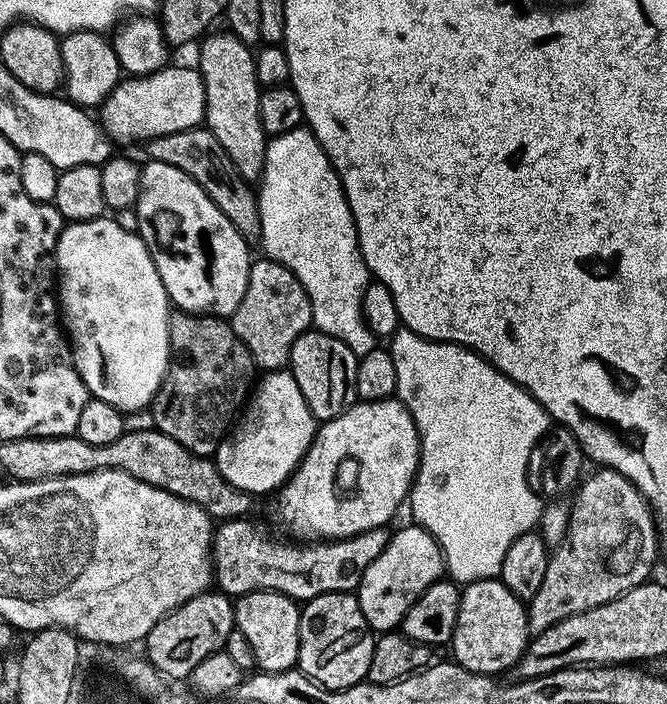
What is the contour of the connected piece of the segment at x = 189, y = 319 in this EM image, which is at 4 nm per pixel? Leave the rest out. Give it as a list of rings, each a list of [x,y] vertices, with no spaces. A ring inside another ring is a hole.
[[[177,311],[168,321],[168,342],[171,356],[168,375],[152,399],[151,423],[156,431],[174,438],[178,446],[186,446],[186,450],[199,456],[215,457],[218,446],[237,423],[253,391],[258,376],[256,364],[250,350],[246,350],[246,346],[234,334],[231,323],[218,316],[194,316],[191,312]]]

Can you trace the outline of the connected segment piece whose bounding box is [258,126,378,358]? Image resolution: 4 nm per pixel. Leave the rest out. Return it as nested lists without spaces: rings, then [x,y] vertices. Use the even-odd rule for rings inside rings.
[[[301,126],[290,130],[286,134],[269,139],[266,158],[264,159],[264,175],[258,181],[258,199],[260,201],[260,221],[262,222],[262,234],[260,235],[259,243],[261,245],[264,244],[263,255],[267,259],[286,266],[294,274],[294,278],[298,278],[298,282],[302,282],[302,290],[306,290],[306,294],[310,298],[312,323],[315,331],[330,334],[330,338],[338,338],[338,342],[346,342],[346,346],[350,346],[350,350],[357,358],[370,354],[370,350],[374,350],[378,346],[378,337],[372,333],[362,314],[362,297],[364,296],[365,288],[370,283],[370,273],[360,253],[360,243],[358,242],[358,234],[354,226],[354,218],[352,217],[352,211],[348,205],[348,199],[344,193],[340,176],[334,170],[326,150],[322,150],[322,146],[316,141],[316,135],[314,135],[311,128]]]

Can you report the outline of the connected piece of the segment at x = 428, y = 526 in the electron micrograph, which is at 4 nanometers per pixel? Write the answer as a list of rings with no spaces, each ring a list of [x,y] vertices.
[[[401,327],[390,337],[390,351],[394,358],[394,370],[398,373],[395,399],[406,406],[406,410],[414,418],[416,429],[420,435],[420,465],[416,468],[416,478],[412,481],[410,493],[411,519],[420,527],[425,528],[438,542],[444,555],[447,575],[457,585],[463,586],[472,584],[475,580],[490,580],[499,577],[502,570],[502,558],[506,558],[506,550],[510,550],[510,542],[514,542],[514,538],[518,538],[522,534],[533,531],[540,523],[541,497],[538,492],[538,497],[536,497],[535,490],[528,485],[528,463],[532,460],[532,451],[535,450],[536,443],[539,440],[541,443],[549,431],[549,414],[525,388],[519,388],[509,376],[503,376],[484,357],[470,348],[463,348],[460,344],[447,344],[445,340],[427,340],[417,332],[411,332],[408,328]]]

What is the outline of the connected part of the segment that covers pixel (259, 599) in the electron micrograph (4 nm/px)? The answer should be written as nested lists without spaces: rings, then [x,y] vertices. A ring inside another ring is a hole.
[[[251,592],[239,597],[236,605],[235,631],[250,642],[256,668],[262,672],[291,672],[297,667],[298,634],[301,605],[280,592]]]

